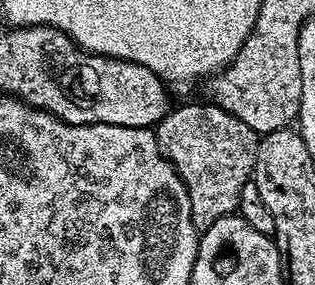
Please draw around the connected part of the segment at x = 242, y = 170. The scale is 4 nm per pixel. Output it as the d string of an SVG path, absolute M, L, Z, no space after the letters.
M209 102L175 106L160 124L163 152L177 165L178 174L186 182L192 221L199 229L208 228L217 219L239 210L241 190L254 173L260 138L259 132L253 131L240 118L226 112L217 102Z

